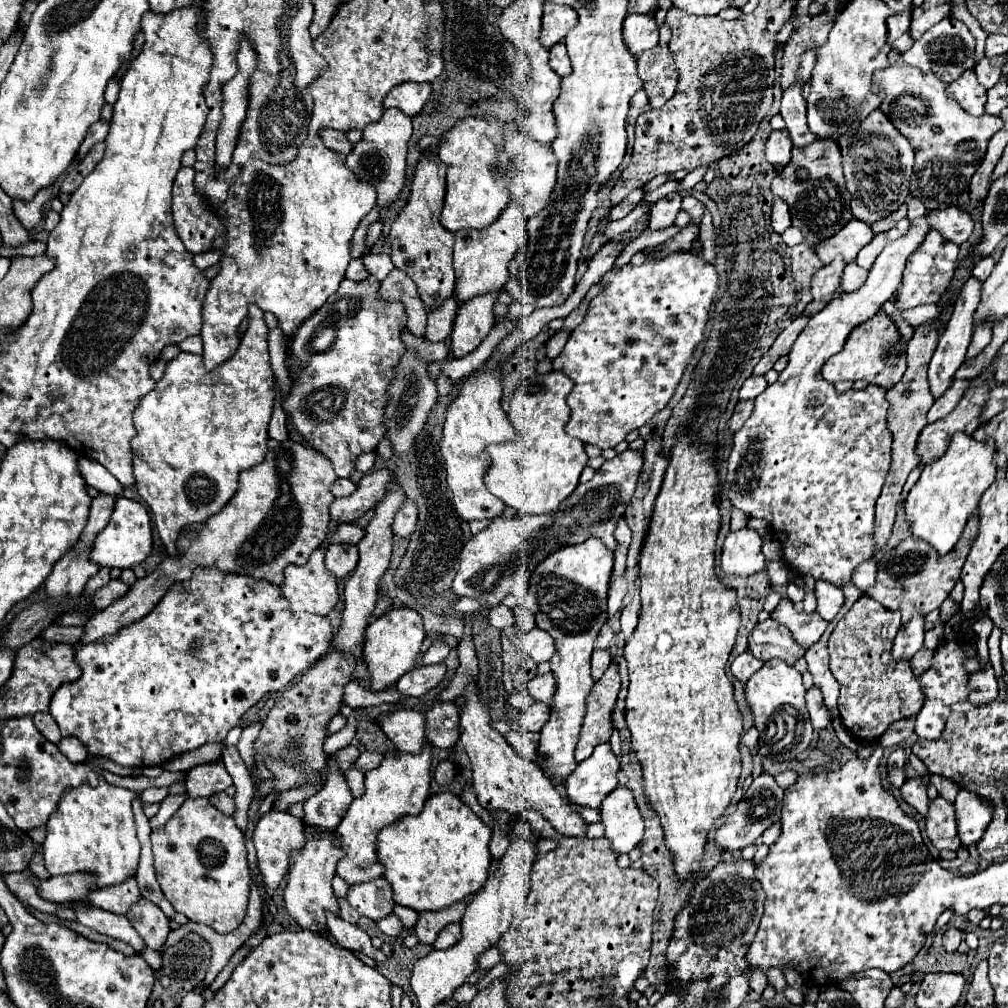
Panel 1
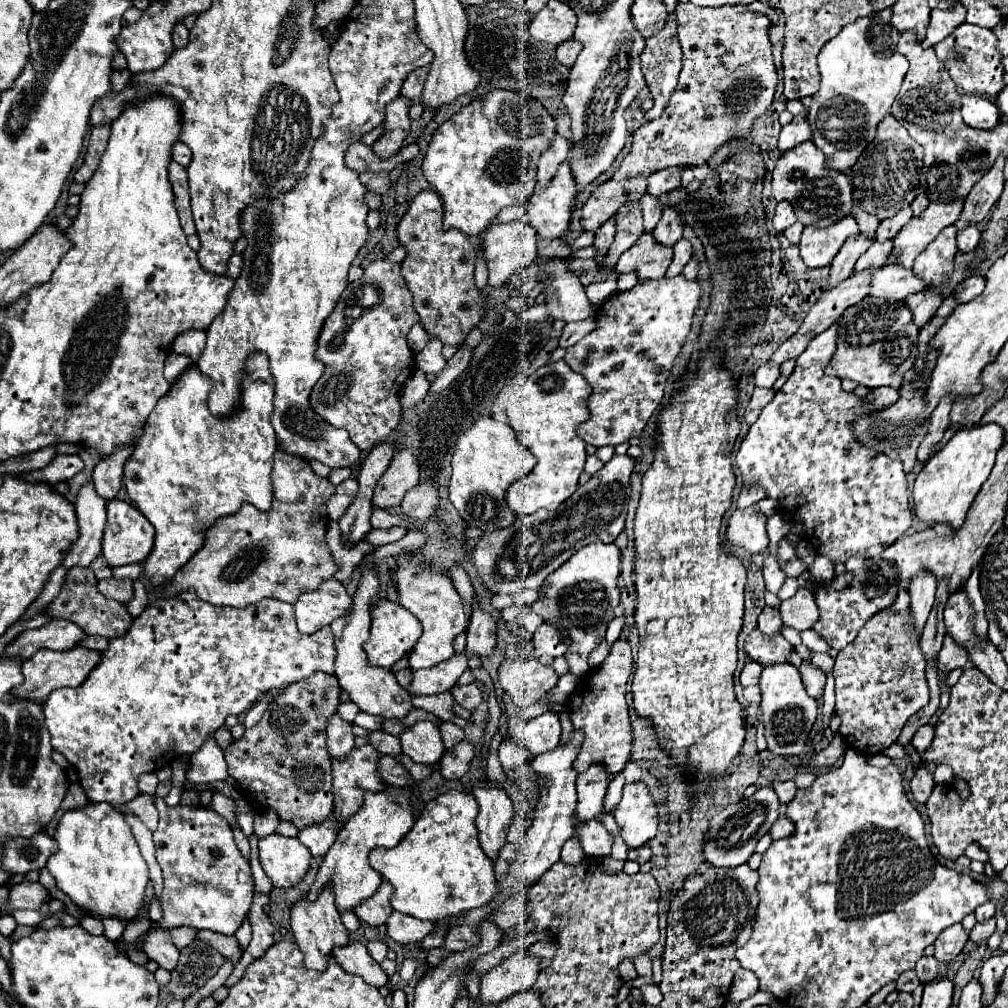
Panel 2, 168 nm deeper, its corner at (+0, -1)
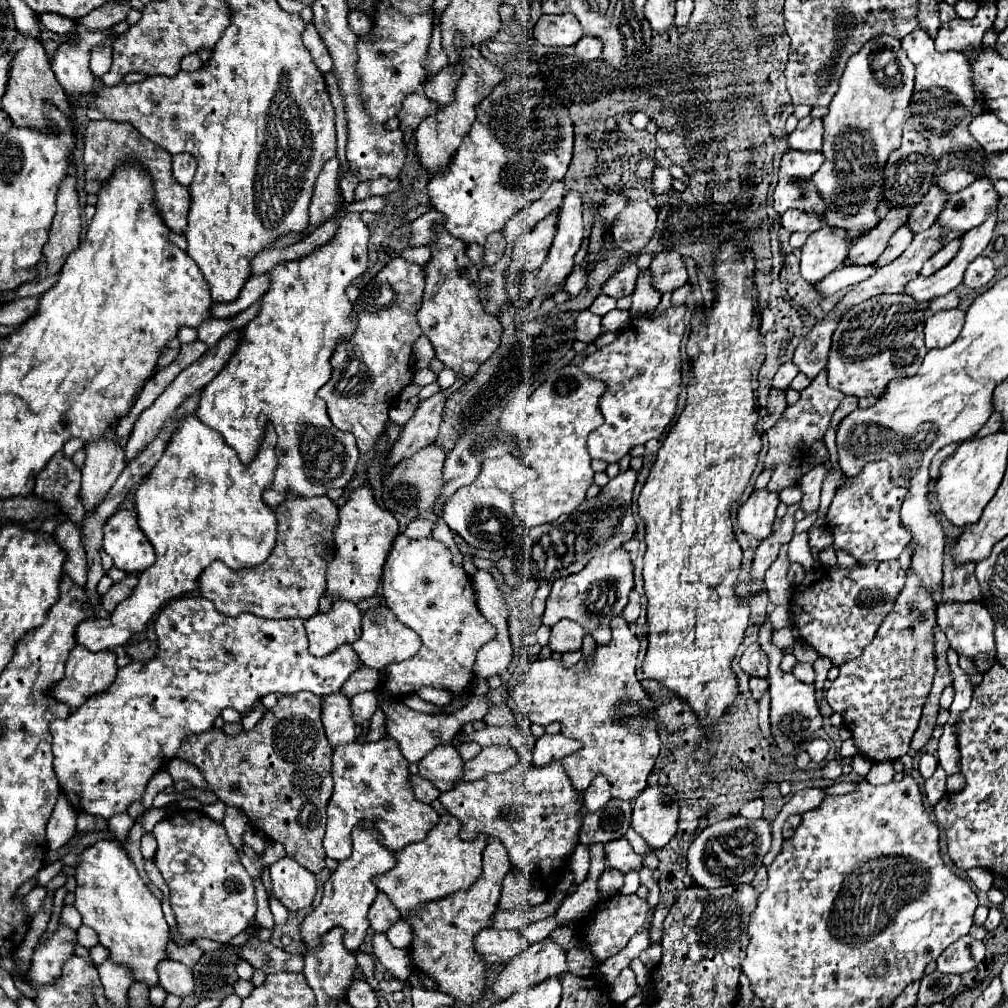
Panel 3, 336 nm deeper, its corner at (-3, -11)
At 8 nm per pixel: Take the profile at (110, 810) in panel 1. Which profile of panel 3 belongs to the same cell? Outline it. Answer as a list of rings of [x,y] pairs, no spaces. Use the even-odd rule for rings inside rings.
[[[101,840],[95,842],[93,846],[85,848],[79,854],[79,864],[75,866],[75,880],[77,880],[77,888],[75,888],[75,908],[79,910],[83,924],[93,928],[99,936],[99,942],[109,948],[111,952],[111,960],[117,964],[125,964],[135,972],[135,980],[147,982],[149,986],[157,984],[157,962],[167,958],[167,932],[169,926],[163,918],[161,912],[161,902],[151,894],[151,890],[147,888],[147,884],[141,880],[135,862],[131,860],[131,856],[127,854],[127,850],[123,848],[121,842],[117,840]]]

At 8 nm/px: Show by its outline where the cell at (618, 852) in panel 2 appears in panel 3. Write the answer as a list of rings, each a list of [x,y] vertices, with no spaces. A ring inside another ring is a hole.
[[[627,872],[625,874],[625,886],[623,886],[623,894],[633,894],[633,892],[637,892],[637,888],[639,888],[639,874],[637,872]]]

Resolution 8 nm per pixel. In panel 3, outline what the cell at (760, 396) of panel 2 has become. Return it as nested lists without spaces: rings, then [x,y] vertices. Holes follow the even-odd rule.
[[[771,390],[769,398],[767,398],[767,414],[763,416],[763,430],[769,430],[783,414],[783,410],[787,408],[785,402],[785,392],[783,390]]]

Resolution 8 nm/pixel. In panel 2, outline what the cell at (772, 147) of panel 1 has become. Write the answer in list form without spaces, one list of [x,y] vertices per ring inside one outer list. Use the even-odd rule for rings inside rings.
[[[798,114],[798,116],[794,116],[794,120],[790,124],[786,124],[782,128],[780,138],[778,138],[778,150],[786,152],[802,142],[808,142],[810,138],[812,138],[812,128],[806,122],[806,114]]]

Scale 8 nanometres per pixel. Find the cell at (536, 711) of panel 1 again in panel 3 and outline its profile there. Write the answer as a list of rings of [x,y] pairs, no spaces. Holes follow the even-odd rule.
[[[543,734],[535,742],[533,762],[537,766],[545,766],[545,764],[561,760],[567,754],[573,754],[579,748],[581,748],[581,742],[571,740],[571,738],[563,736],[563,734]]]

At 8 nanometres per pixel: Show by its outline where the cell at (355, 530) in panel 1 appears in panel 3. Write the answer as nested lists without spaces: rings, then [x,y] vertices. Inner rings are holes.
[[[413,520],[407,528],[405,528],[405,536],[411,540],[419,540],[425,536],[431,536],[433,524],[429,520]]]

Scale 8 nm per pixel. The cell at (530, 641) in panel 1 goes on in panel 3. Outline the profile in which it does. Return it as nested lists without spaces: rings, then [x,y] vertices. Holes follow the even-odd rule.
[[[561,620],[551,628],[551,638],[549,638],[549,648],[551,652],[557,654],[567,654],[567,652],[577,652],[581,650],[581,640],[583,640],[583,630],[579,624],[571,620]]]

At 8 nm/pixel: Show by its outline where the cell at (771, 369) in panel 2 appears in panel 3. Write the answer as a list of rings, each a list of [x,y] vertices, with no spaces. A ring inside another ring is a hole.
[[[785,362],[785,364],[777,370],[777,374],[773,376],[773,388],[777,388],[777,390],[787,390],[789,384],[791,384],[791,380],[797,376],[797,372],[799,372],[799,368],[797,368],[795,364]]]

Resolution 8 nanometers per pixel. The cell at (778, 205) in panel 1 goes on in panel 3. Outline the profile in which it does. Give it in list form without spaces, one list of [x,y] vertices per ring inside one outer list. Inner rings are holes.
[[[787,210],[781,216],[781,224],[787,232],[815,232],[817,228],[821,228],[821,218],[813,216],[813,214],[805,214],[805,212],[797,212],[797,210]]]

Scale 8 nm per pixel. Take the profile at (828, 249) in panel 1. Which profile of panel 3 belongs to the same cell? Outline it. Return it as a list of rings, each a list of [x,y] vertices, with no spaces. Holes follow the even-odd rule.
[[[819,228],[809,234],[805,246],[801,248],[801,276],[817,284],[827,274],[837,270],[849,252],[849,236],[843,228]]]

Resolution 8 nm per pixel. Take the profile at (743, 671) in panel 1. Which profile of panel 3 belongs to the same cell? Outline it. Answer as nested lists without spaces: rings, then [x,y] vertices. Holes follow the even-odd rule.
[[[749,678],[749,688],[751,688],[751,694],[755,700],[761,700],[761,696],[767,692],[769,684],[767,684],[767,678]]]

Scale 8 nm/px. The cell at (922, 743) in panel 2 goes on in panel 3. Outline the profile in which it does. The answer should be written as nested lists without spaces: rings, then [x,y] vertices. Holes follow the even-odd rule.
[[[921,754],[921,760],[919,760],[919,772],[923,778],[929,778],[937,768],[937,760],[933,754]]]

